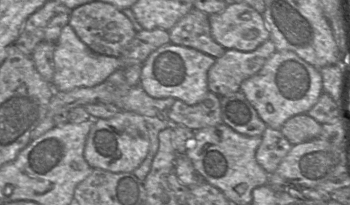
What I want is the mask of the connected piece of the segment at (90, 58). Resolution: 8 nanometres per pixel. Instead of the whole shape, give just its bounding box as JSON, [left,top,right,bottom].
[51,24,119,92]

